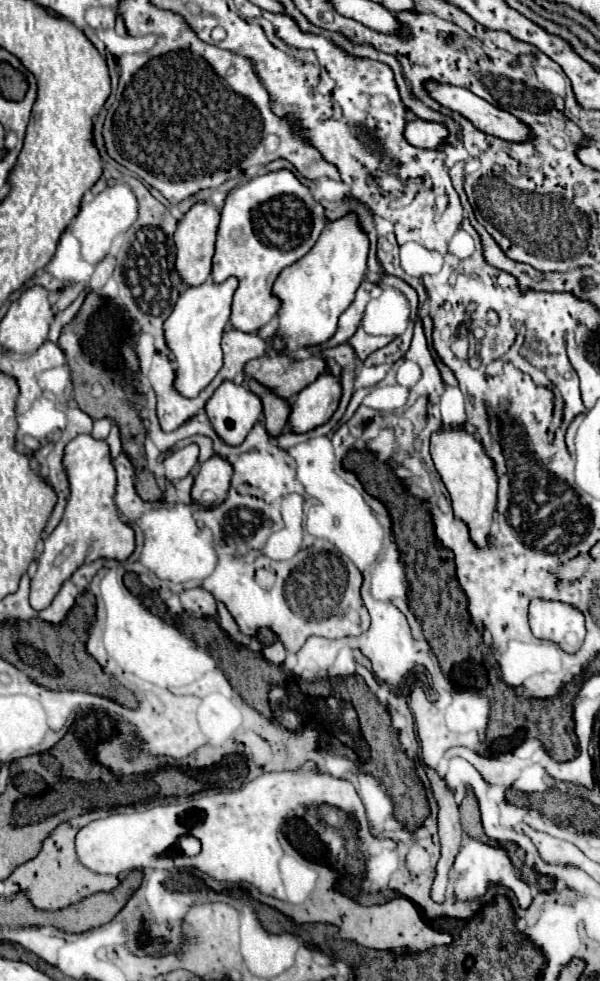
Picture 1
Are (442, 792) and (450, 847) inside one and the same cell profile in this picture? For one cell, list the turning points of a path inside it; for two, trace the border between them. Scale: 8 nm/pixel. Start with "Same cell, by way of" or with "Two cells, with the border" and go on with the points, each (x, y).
Same cell, by way of (446, 820)

